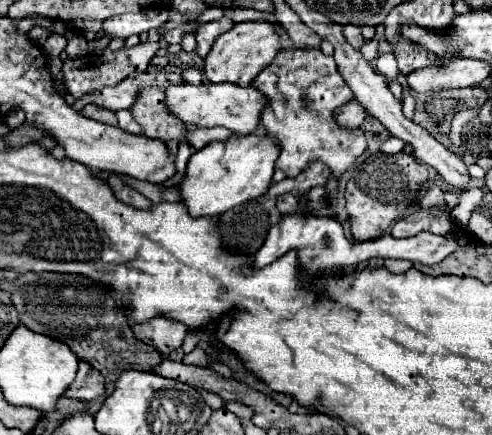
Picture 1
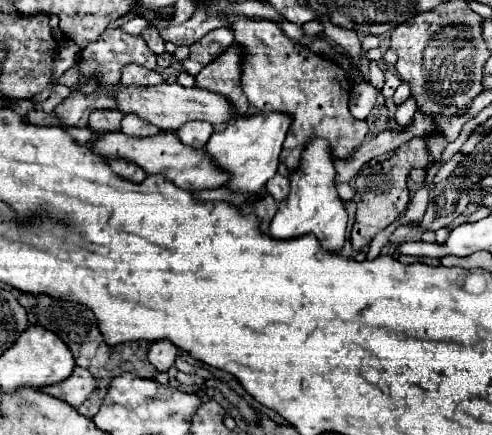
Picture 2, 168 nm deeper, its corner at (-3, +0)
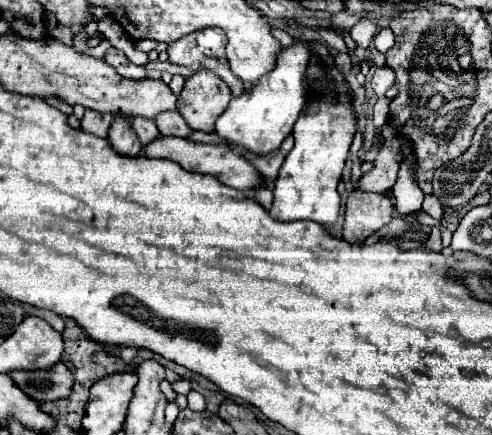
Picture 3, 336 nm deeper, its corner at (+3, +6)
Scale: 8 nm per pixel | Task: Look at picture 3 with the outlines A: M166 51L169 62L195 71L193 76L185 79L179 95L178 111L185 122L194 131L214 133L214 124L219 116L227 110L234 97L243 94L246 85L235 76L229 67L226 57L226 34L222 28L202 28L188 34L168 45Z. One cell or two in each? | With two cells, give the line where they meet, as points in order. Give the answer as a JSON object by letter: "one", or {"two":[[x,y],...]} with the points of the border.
{"A":{"two":[[195,71],[200,68],[213,71],[227,84],[234,96]]}}

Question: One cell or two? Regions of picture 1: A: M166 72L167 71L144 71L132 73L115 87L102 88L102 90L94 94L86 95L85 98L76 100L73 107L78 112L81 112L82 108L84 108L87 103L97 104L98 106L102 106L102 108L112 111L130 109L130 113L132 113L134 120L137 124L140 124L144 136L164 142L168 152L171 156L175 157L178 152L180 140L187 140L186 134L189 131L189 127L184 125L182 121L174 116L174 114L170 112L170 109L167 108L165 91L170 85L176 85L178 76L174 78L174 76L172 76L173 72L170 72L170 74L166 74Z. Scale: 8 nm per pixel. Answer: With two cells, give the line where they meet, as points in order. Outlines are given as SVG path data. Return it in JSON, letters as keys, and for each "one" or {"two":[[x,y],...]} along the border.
{"A":{"two":[[164,91],[158,87],[146,87],[138,94],[135,101],[128,108]]}}

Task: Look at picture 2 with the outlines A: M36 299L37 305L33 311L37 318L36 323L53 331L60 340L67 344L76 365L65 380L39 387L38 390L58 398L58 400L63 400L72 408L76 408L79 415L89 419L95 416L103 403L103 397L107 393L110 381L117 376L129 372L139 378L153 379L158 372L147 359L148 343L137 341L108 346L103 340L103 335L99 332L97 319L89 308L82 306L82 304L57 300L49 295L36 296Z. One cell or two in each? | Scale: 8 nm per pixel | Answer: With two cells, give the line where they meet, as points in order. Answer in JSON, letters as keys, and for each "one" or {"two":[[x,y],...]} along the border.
{"A":{"two":[[76,366],[85,368],[95,380],[94,389],[77,408]]}}

